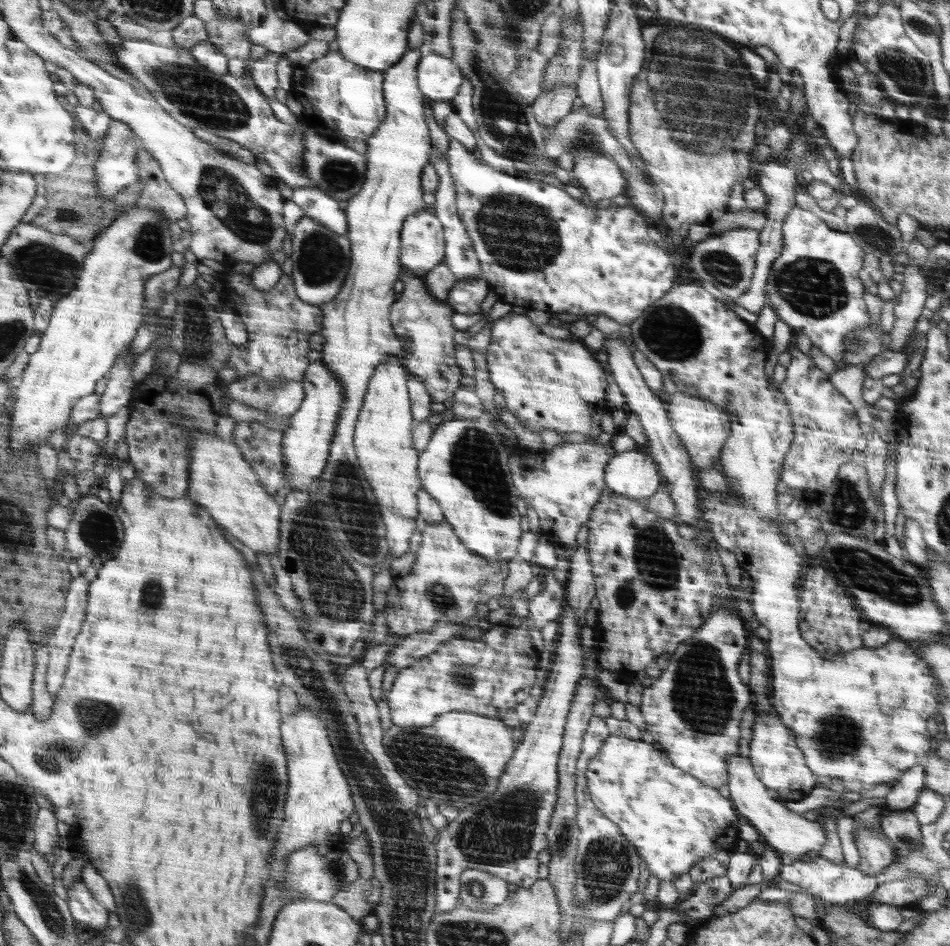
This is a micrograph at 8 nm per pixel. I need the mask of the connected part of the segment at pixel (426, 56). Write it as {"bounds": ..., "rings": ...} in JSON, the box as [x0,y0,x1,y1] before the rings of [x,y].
{"bounds":[419,50,464,102],"rings":[[[426,50],[419,60],[419,89],[432,102],[454,99],[464,80],[462,69],[450,57]]]}

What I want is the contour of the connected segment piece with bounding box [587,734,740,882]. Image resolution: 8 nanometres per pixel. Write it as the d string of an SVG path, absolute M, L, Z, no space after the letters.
M612 734L607 741L604 743L604 746L600 748L600 752L591 762L588 764L587 770L587 790L590 793L592 800L596 800L596 808L600 809L600 812L604 813L604 816L607 816L609 819L615 821L619 826L624 838L634 845L637 852L643 857L646 864L646 873L651 874L658 878L658 880L672 881L681 874L689 871L689 868L695 862L702 860L703 858L716 857L716 854L719 851L725 850L727 852L736 853L734 848L738 846L740 842L740 836L738 836L738 826L740 826L740 818L736 816L734 812L734 803L730 802L729 798L724 798L716 792L716 788L713 788L711 785L706 786L703 782L698 782L699 778L691 776L690 773L684 772L683 769L676 768L672 766L674 762L668 760L668 756L664 754L664 758L658 758L656 756L658 752L654 752L654 748L650 744L644 744L644 742L632 742L630 738L626 738L624 734Z

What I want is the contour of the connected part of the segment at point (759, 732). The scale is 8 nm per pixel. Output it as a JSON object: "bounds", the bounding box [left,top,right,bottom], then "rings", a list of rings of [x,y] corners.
{"bounds":[749,713,816,800],"rings":[[[776,713],[768,716],[757,716],[750,740],[749,762],[756,777],[770,792],[775,790],[780,800],[800,800],[806,798],[816,788],[815,774],[807,767],[806,756],[796,746],[795,734],[780,722]]]}

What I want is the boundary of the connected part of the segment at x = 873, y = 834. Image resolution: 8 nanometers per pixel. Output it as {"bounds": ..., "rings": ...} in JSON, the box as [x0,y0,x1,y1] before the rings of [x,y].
{"bounds":[855,829,895,876],"rings":[[[862,829],[855,834],[856,847],[861,858],[857,868],[862,872],[876,876],[893,862],[895,848],[889,845],[883,832]]]}

